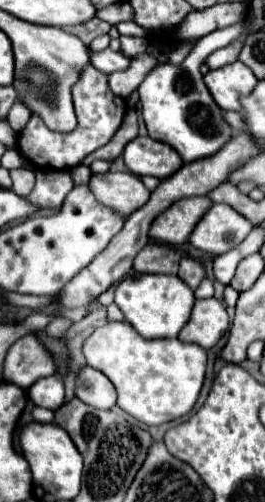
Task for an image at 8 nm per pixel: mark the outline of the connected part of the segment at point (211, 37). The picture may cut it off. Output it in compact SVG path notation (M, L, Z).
M241 21L237 25L219 29L198 40L193 51L185 57L181 65L157 65L139 85L141 105L143 105L143 119L147 125L147 131L151 139L171 145L185 163L211 157L215 155L231 137L233 129L223 119L221 107L213 101L203 75L199 75L199 67L211 55L215 49L225 47L235 41L243 31L247 29L247 23Z

